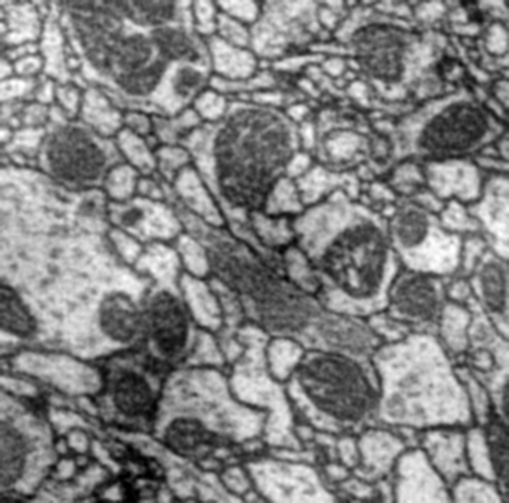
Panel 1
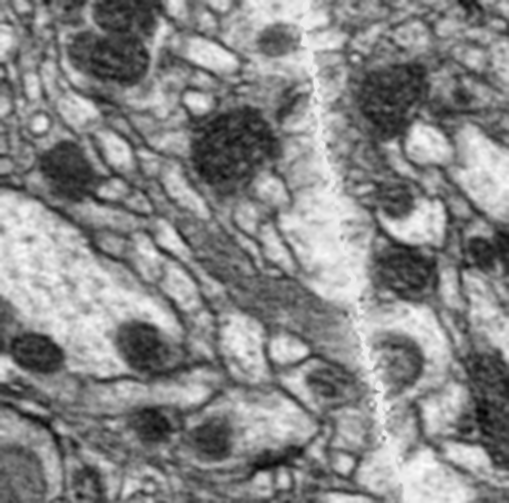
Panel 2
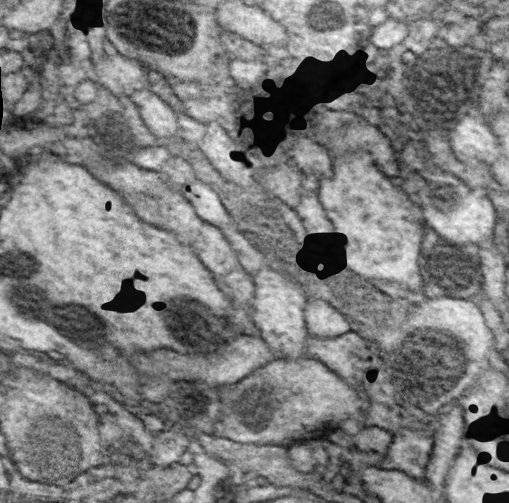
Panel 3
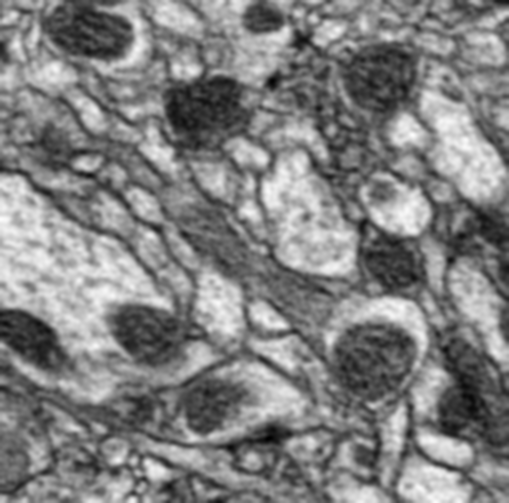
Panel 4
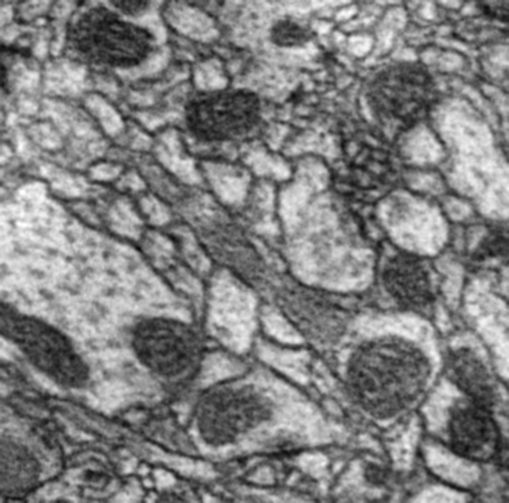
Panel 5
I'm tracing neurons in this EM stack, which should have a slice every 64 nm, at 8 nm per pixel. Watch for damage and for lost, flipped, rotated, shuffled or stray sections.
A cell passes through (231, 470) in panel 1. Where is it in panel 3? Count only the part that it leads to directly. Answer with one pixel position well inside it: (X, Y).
(302, 455)

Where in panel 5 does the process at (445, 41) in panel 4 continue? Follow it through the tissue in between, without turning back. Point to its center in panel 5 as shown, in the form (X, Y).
(446, 61)

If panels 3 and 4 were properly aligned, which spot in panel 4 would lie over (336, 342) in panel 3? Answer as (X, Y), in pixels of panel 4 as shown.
(279, 343)

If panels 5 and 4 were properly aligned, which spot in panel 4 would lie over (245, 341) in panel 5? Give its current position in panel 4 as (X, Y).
(230, 327)

